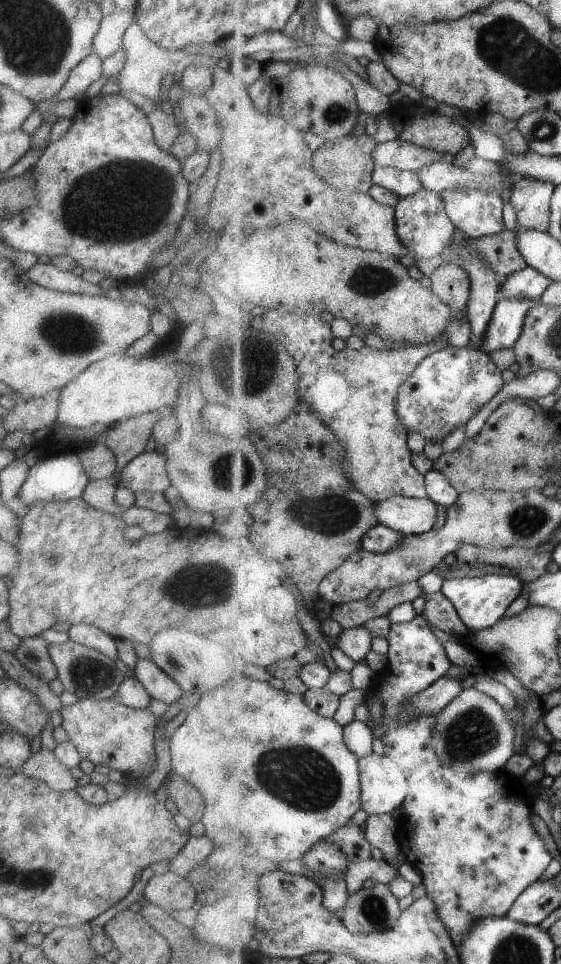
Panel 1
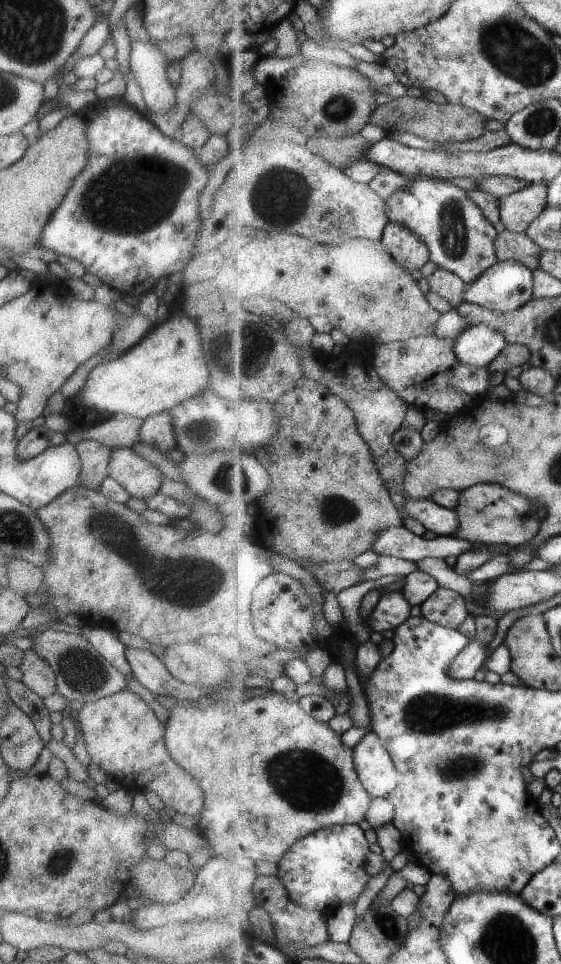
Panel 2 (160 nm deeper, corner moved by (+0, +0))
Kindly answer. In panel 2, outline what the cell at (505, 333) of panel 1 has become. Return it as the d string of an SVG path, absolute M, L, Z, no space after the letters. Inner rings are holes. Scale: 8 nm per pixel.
M479 325L467 331L456 344L460 364L487 367L509 344L497 327Z

